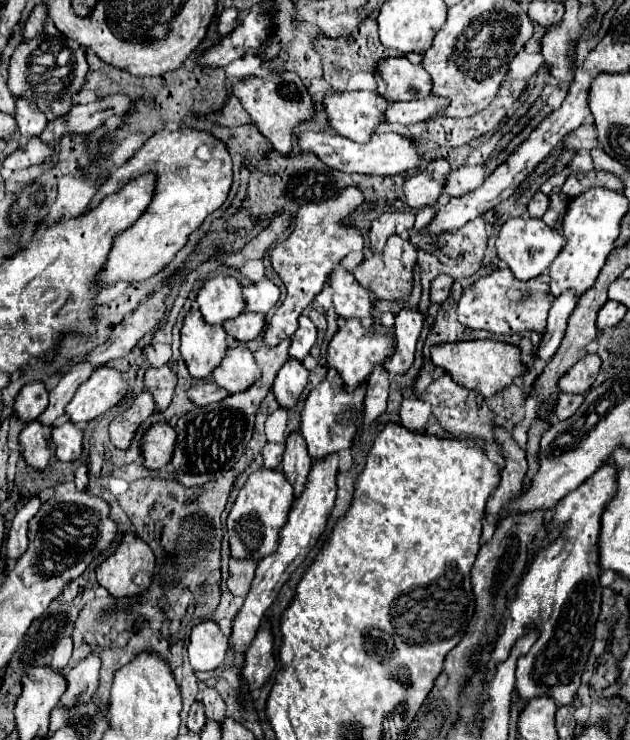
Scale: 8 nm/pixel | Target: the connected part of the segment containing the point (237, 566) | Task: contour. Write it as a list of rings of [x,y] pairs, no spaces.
[[[230,557],[230,577],[228,577],[228,589],[236,595],[236,597],[246,597],[250,583],[254,579],[254,571],[256,571],[254,559],[234,559]]]

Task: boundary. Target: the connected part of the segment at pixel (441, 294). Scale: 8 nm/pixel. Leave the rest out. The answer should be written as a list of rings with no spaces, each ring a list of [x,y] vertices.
[[[438,275],[434,281],[432,281],[432,287],[430,287],[430,299],[432,303],[444,303],[448,293],[450,293],[450,287],[452,287],[454,279],[448,277],[448,275]]]

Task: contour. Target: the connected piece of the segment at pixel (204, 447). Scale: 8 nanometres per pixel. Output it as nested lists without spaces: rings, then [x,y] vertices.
[[[290,339],[278,343],[276,347],[260,347],[254,353],[254,359],[262,371],[258,383],[252,383],[246,391],[228,395],[220,403],[210,403],[206,407],[194,407],[184,413],[176,423],[176,445],[174,445],[174,459],[170,459],[170,471],[174,479],[184,487],[198,487],[204,485],[218,475],[230,471],[234,463],[242,457],[254,427],[254,415],[262,403],[262,399],[272,389],[274,377],[280,367],[286,363],[290,347]]]

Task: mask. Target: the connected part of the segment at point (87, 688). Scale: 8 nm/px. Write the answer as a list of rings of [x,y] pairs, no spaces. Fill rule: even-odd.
[[[88,655],[82,663],[78,663],[74,669],[68,671],[66,677],[66,691],[62,695],[60,705],[72,707],[80,701],[90,701],[96,687],[98,687],[98,673],[100,673],[100,657]]]

